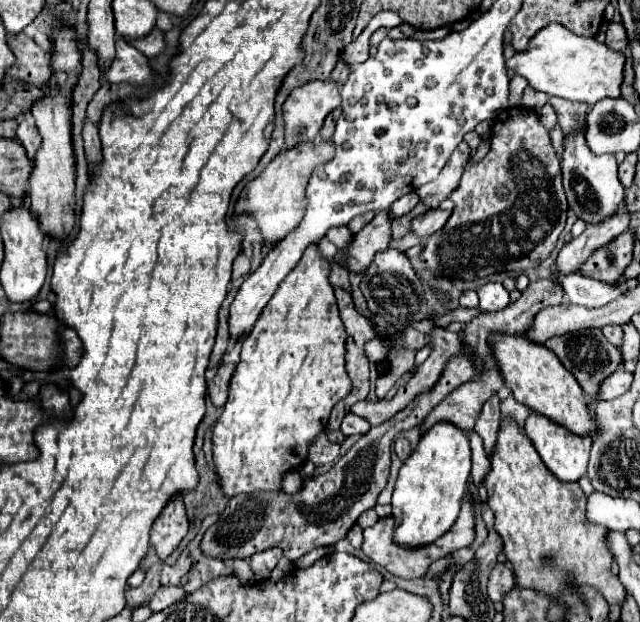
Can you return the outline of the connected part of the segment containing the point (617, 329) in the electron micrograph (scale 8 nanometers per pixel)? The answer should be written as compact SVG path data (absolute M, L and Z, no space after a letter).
M606 325L606 327L602 327L602 333L610 343L620 347L620 343L622 343L622 327L620 325Z

